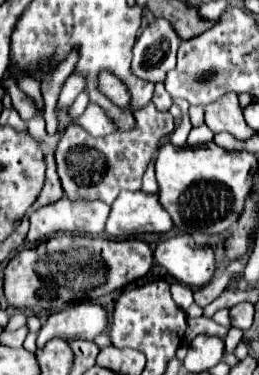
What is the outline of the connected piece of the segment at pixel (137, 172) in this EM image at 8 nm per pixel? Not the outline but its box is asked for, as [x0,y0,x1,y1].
[56,103,174,205]

